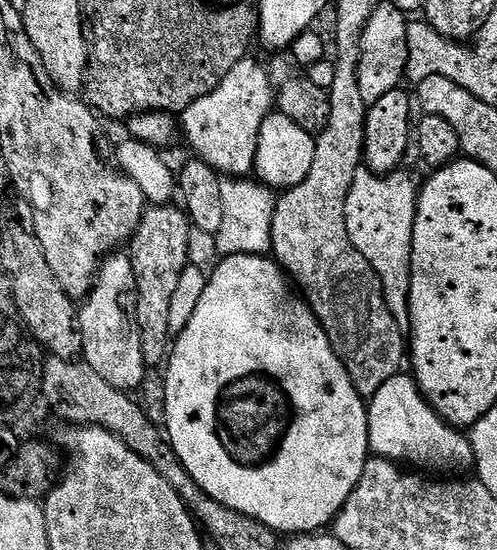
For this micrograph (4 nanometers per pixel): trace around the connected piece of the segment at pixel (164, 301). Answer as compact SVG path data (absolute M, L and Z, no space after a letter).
M157 204L145 207L142 222L138 222L138 230L130 241L136 283L136 321L142 338L142 358L149 369L159 364L161 367L170 355L170 341L174 336L170 330L170 301L178 287L178 278L182 278L182 270L189 267L192 236L194 229L179 207Z

